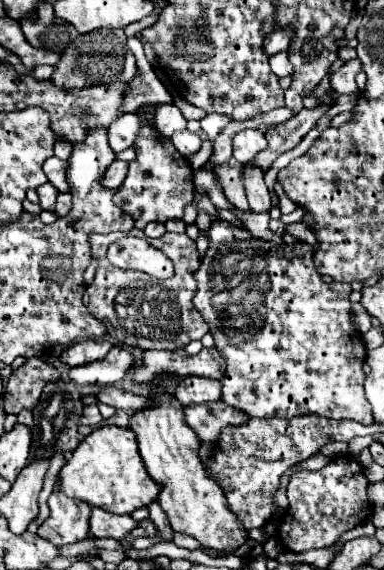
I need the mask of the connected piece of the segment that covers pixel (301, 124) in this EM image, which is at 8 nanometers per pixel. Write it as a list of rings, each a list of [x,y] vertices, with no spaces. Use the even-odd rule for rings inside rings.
[[[321,107],[319,111],[309,111],[309,109],[301,109],[293,119],[289,119],[287,123],[279,123],[279,125],[273,125],[271,131],[265,131],[265,137],[269,141],[269,147],[265,147],[257,157],[255,161],[259,163],[259,167],[263,171],[267,171],[271,167],[271,163],[275,163],[275,159],[293,149],[309,131],[311,127],[317,123],[317,119],[327,113],[325,107]]]

